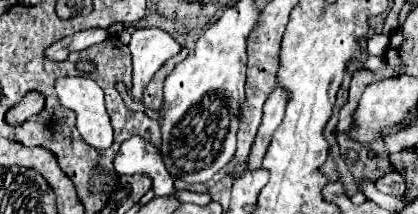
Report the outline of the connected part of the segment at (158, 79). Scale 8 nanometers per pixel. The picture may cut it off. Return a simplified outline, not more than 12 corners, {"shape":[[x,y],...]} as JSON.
{"shape":[[187,48],[155,72],[145,86],[143,102],[151,110],[159,108],[165,76],[187,56]]}

